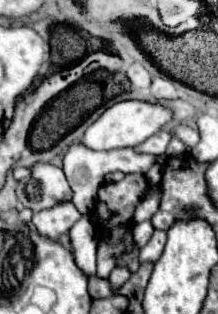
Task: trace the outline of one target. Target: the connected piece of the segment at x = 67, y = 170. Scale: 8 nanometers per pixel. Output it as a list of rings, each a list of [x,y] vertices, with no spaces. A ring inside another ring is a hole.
[[[76,144],[72,146],[66,156],[64,156],[64,174],[74,190],[74,206],[82,212],[88,214],[94,210],[94,202],[96,202],[96,192],[104,180],[106,174],[110,172],[124,172],[124,174],[146,174],[150,170],[150,166],[156,162],[156,156],[152,154],[142,154],[136,152],[134,148],[120,148],[120,150],[110,150],[110,152],[94,152],[94,150],[86,150],[86,146]]]

